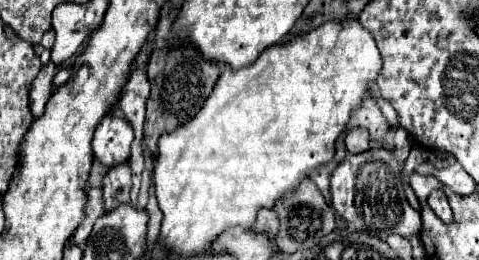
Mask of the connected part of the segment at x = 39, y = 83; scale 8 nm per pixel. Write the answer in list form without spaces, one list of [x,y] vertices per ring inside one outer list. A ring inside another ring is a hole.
[[[55,62],[45,64],[29,86],[29,110],[31,110],[33,118],[39,118],[45,112],[45,104],[51,96],[51,82],[53,82],[55,72],[57,72]]]

